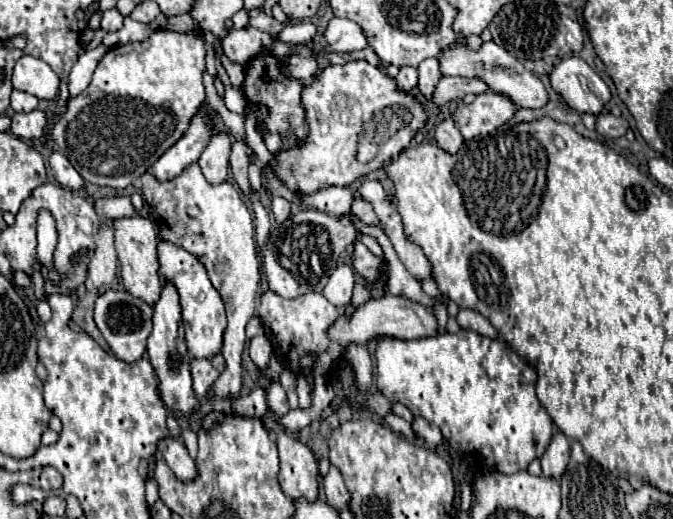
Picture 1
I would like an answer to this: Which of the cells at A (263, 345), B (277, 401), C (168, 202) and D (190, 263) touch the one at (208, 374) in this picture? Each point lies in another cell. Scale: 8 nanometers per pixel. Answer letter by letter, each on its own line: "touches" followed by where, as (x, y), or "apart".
A: apart
B: apart
C: touches (213, 384)
D: touches (201, 358)

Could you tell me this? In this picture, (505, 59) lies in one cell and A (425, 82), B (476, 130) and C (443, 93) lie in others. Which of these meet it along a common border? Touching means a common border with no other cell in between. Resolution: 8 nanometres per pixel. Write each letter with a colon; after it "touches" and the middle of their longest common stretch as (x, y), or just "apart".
A: touches (439, 66)
B: touches (505, 95)
C: touches (469, 77)

